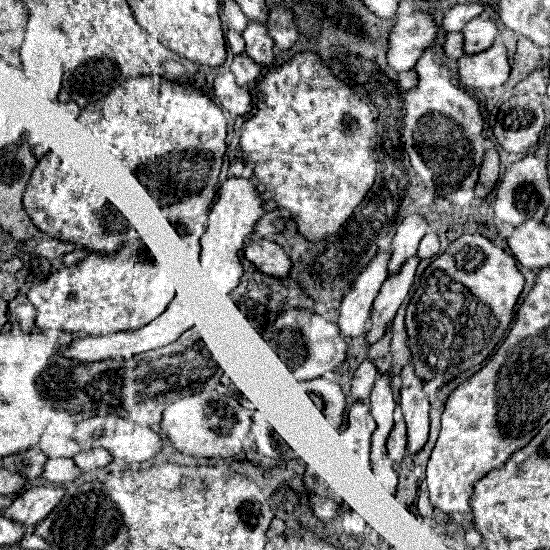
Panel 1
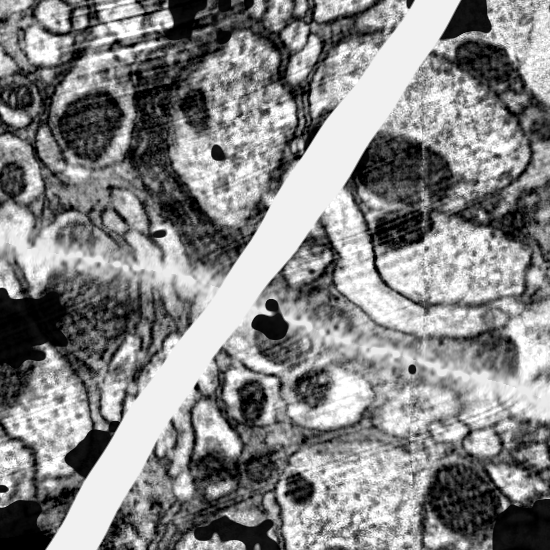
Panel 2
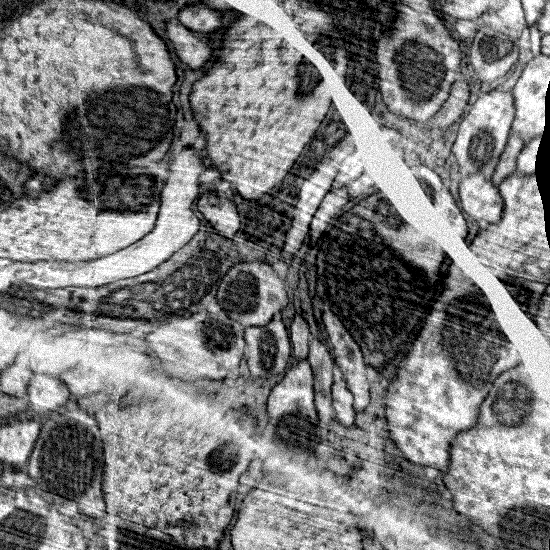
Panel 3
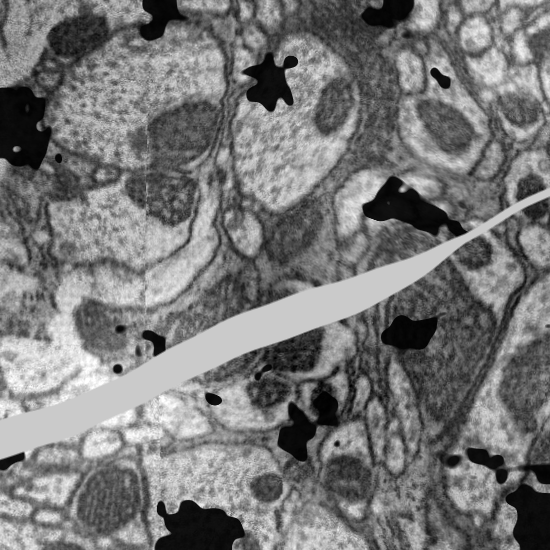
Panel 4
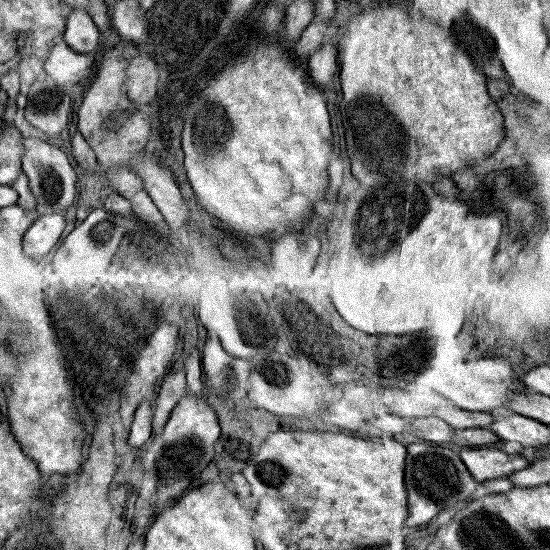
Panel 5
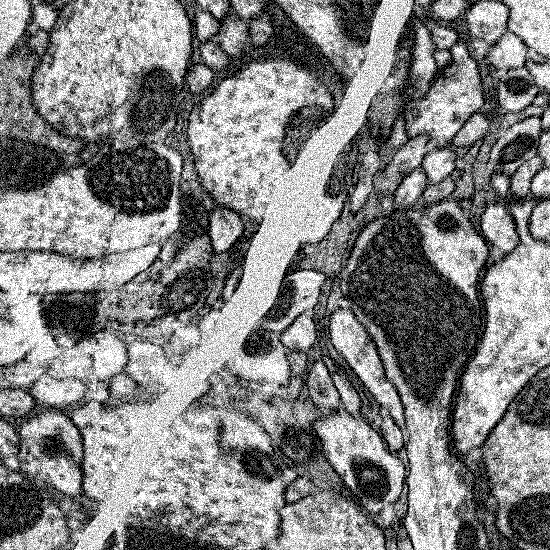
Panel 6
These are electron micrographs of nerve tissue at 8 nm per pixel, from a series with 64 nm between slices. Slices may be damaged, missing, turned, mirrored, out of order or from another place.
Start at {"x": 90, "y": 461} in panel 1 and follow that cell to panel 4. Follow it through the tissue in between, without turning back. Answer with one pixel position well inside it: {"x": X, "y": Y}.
{"x": 141, "y": 434}

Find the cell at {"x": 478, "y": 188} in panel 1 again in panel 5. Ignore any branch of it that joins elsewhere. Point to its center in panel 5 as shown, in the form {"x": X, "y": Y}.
{"x": 85, "y": 157}

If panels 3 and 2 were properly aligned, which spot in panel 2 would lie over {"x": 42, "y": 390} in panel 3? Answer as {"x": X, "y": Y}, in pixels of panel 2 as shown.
{"x": 480, "y": 440}

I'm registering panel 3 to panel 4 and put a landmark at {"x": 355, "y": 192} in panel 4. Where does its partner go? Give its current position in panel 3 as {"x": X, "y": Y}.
{"x": 316, "y": 182}

